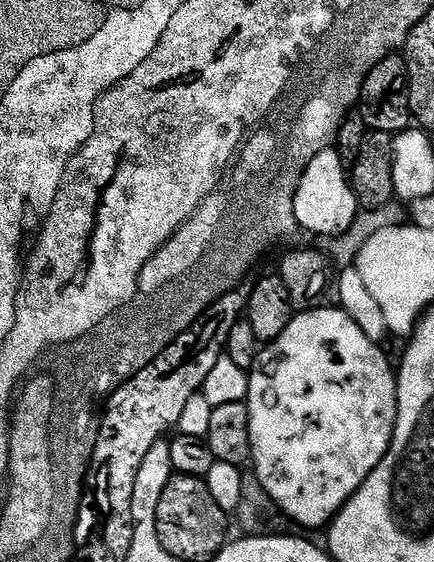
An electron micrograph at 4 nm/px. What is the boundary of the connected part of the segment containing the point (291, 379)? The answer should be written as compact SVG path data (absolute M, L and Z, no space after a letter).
M320 304L315 308L293 313L286 328L282 328L282 332L278 332L276 338L259 347L256 360L247 371L248 393L246 397L250 444L252 445L250 466L256 471L256 478L262 484L262 488L270 492L272 499L278 503L280 509L292 519L293 523L300 525L301 522L304 526L321 525L320 527L323 527L331 519L333 513L344 505L345 500L364 483L366 476L378 464L378 460L382 460L392 439L392 429L396 423L396 375L393 363L392 366L388 363L387 356L379 350L381 347L371 342L366 332L362 332L362 328L358 328L358 324L354 324L354 320L350 320L350 316L346 316L344 310L335 305L332 305L333 307L324 305Z

